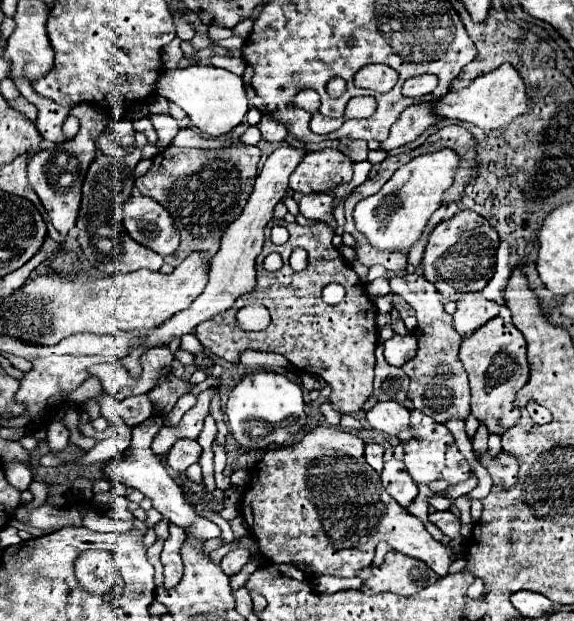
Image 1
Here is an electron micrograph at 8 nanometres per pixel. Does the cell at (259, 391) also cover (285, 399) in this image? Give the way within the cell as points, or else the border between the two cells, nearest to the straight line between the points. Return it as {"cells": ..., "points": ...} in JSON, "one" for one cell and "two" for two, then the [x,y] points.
{"cells":"one","points":[[272,392]]}

